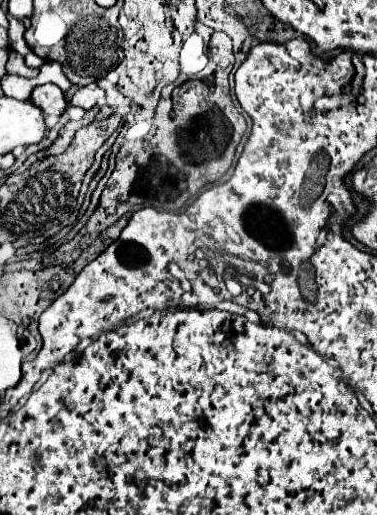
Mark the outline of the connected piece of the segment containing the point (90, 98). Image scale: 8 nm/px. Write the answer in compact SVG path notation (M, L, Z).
M89 84L89 86L79 88L79 90L75 92L75 96L71 98L71 104L73 104L73 106L79 106L79 108L83 108L83 110L89 110L89 108L93 108L95 104L99 104L103 98L105 98L105 92L103 92L97 84Z

